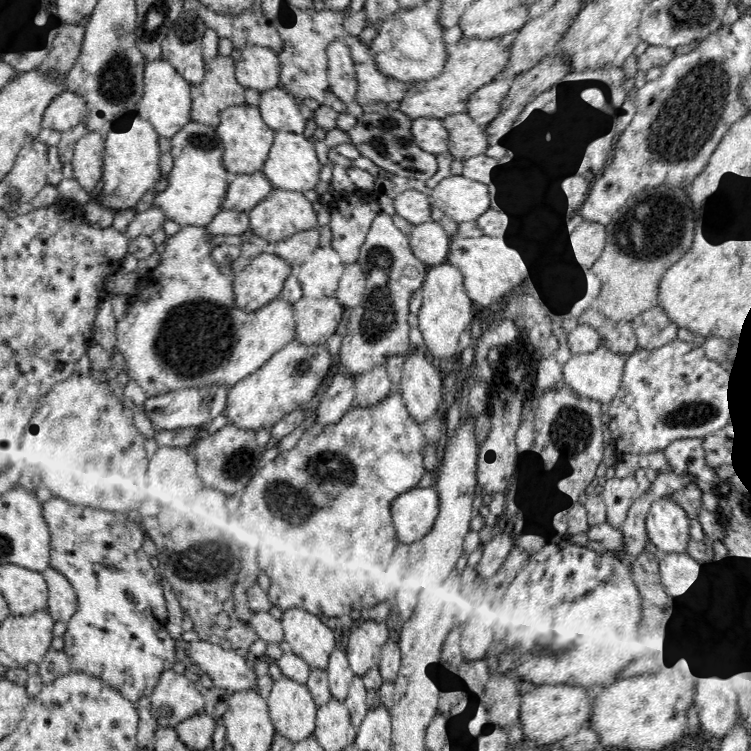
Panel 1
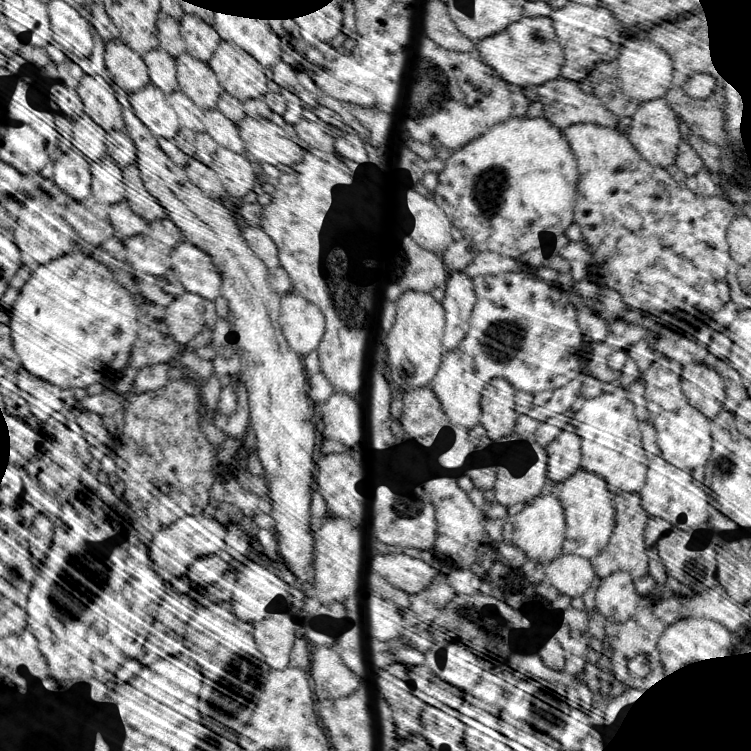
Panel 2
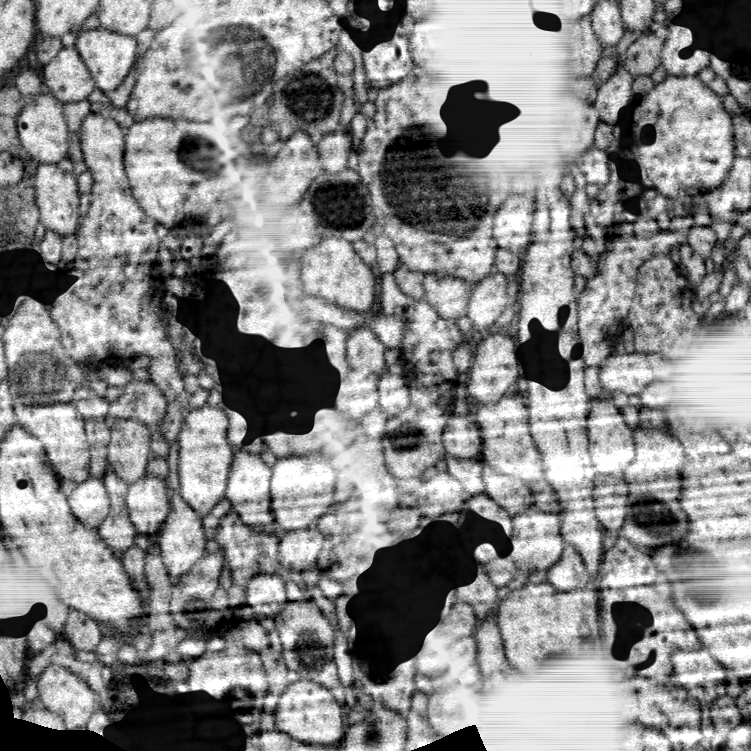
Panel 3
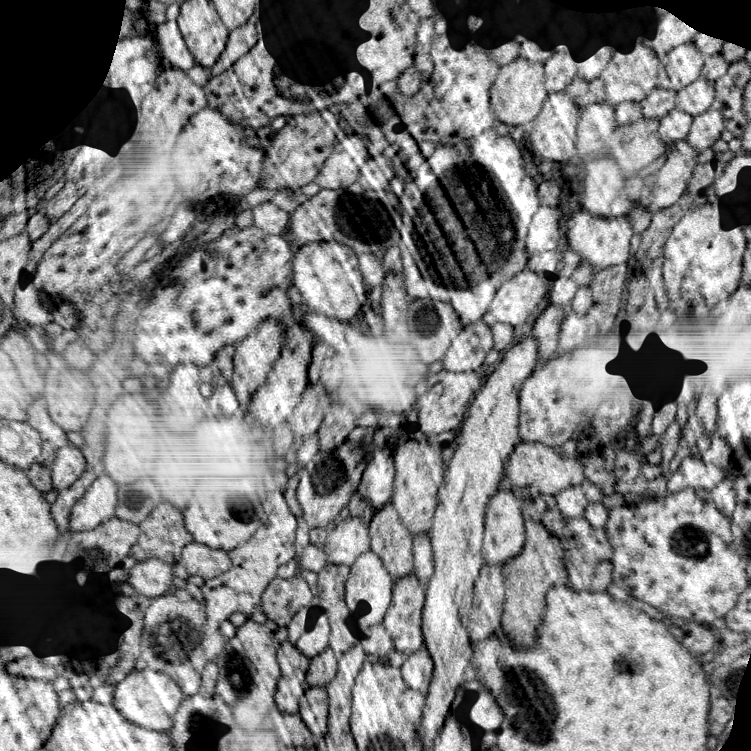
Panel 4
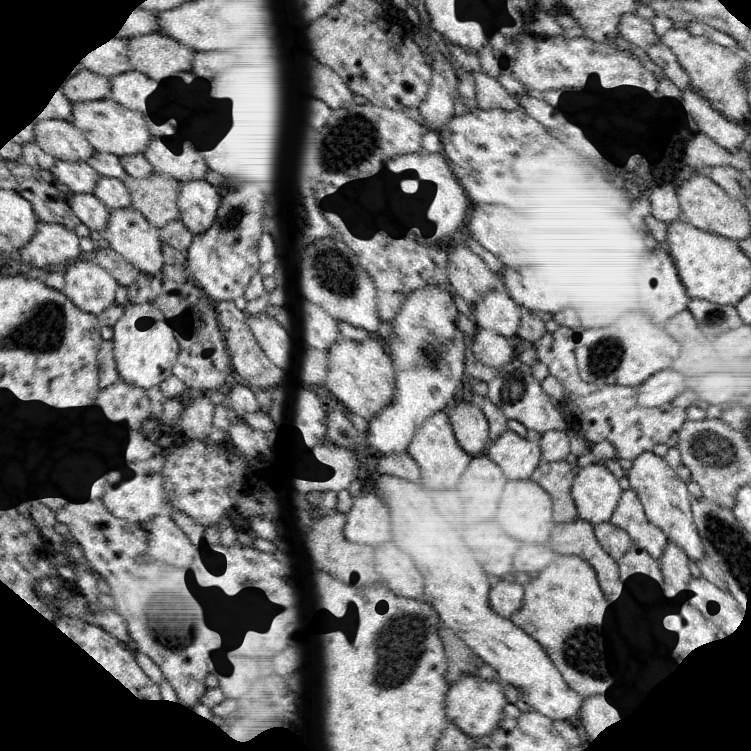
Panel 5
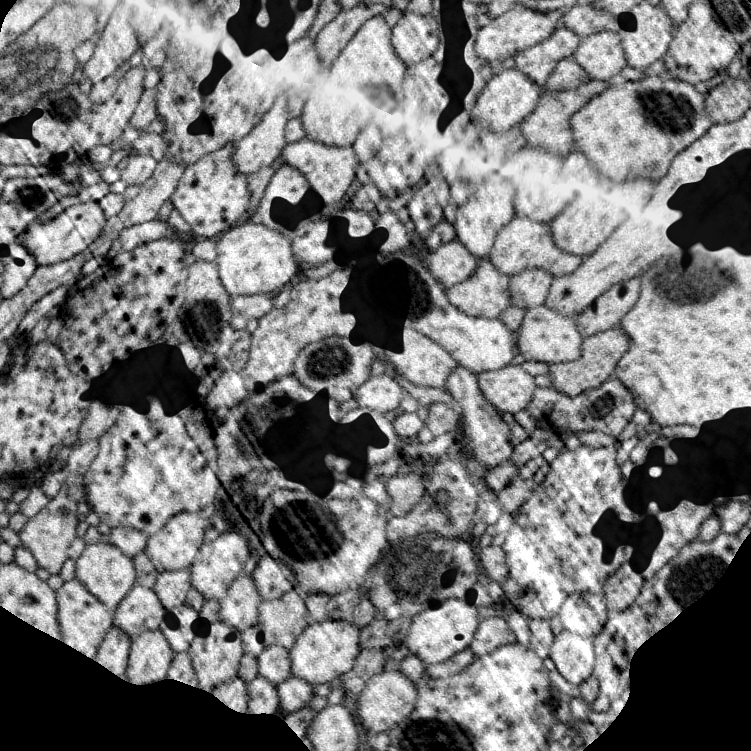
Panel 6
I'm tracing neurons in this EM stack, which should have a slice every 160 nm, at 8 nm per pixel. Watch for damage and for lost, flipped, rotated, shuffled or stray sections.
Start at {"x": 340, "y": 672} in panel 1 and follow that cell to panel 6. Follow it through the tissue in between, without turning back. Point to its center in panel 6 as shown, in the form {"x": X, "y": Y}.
{"x": 170, "y": 588}

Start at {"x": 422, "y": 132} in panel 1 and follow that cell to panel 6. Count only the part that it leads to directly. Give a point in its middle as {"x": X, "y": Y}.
{"x": 507, "y": 97}

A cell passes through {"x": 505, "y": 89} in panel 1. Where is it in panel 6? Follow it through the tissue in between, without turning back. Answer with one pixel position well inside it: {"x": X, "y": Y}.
{"x": 600, "y": 55}

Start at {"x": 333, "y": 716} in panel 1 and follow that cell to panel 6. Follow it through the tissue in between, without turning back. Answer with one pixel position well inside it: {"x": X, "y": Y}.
{"x": 142, "y": 609}

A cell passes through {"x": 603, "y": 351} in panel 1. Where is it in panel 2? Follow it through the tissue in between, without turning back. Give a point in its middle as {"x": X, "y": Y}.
{"x": 172, "y": 551}

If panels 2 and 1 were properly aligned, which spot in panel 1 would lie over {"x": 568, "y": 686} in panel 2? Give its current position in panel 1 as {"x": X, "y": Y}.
{"x": 343, "y": 52}

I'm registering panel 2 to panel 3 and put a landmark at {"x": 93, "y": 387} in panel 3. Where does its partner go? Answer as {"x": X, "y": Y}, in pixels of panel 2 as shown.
{"x": 713, "y": 310}

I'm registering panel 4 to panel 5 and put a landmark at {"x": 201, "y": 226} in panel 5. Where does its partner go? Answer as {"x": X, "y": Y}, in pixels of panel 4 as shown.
{"x": 606, "y": 179}

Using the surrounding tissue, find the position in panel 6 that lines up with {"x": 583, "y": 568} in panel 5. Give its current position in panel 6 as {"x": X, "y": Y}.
{"x": 598, "y": 121}

